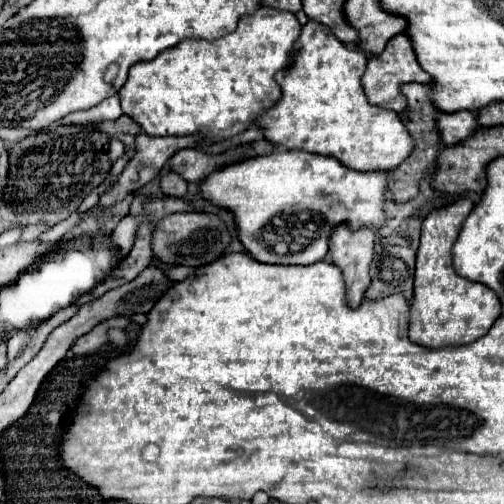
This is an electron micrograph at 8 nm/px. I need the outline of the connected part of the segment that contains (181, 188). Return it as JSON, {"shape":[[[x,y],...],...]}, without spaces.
{"shape":[[[167,172],[161,176],[161,192],[165,196],[175,196],[175,198],[181,198],[185,192],[187,192],[187,182],[175,174],[175,172]]]}

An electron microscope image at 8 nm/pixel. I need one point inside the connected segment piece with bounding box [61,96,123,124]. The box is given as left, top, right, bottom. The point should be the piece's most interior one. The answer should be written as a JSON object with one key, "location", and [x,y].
{"location":[110,109]}

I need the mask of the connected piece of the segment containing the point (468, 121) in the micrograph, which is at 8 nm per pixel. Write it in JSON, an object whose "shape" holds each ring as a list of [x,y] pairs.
{"shape":[[[439,112],[439,132],[443,132],[443,144],[453,146],[469,138],[477,130],[477,118],[473,112]]]}

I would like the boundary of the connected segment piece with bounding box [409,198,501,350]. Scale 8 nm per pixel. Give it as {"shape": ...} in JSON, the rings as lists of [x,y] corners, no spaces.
{"shape":[[[461,198],[445,208],[431,210],[421,224],[421,244],[417,250],[417,270],[415,270],[415,292],[411,300],[411,320],[409,320],[409,340],[425,348],[445,348],[463,346],[485,336],[493,322],[501,314],[501,302],[495,292],[479,282],[471,282],[453,272],[451,246],[463,226],[463,220],[473,210],[469,198]]]}

